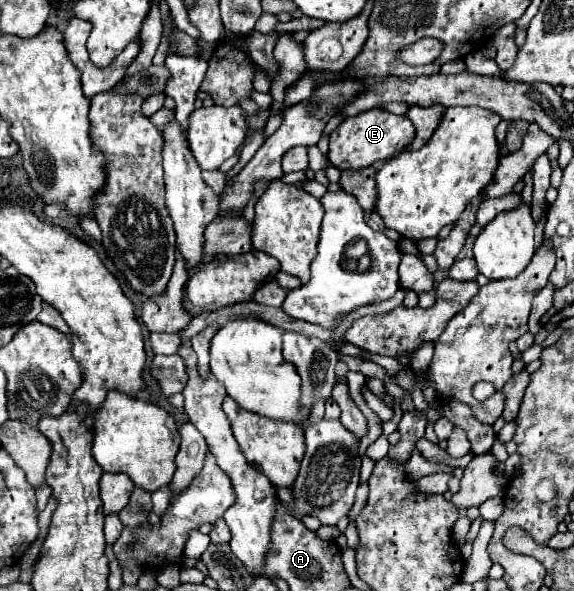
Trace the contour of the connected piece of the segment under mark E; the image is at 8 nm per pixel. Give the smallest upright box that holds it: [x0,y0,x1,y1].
[329,110,415,170]

